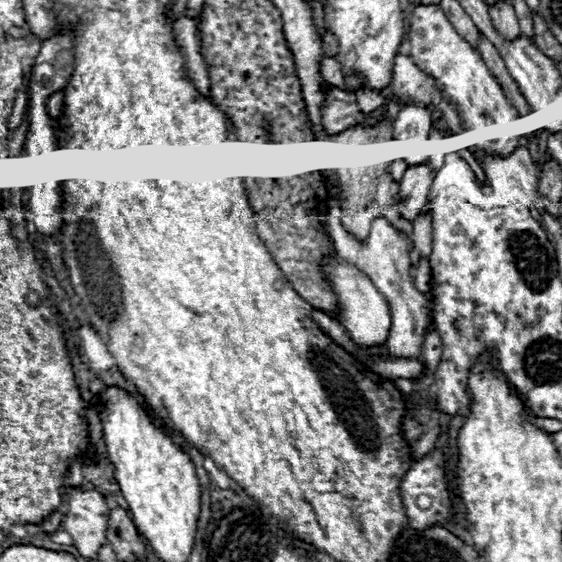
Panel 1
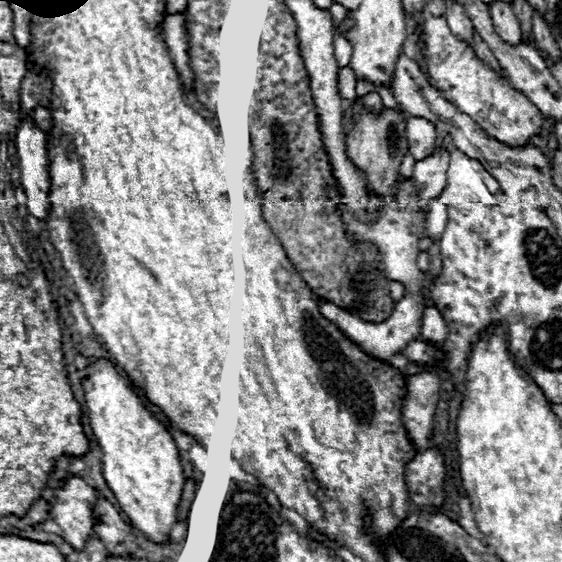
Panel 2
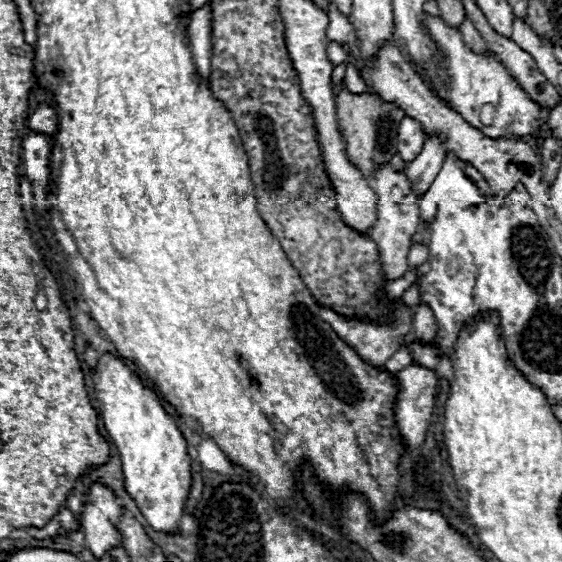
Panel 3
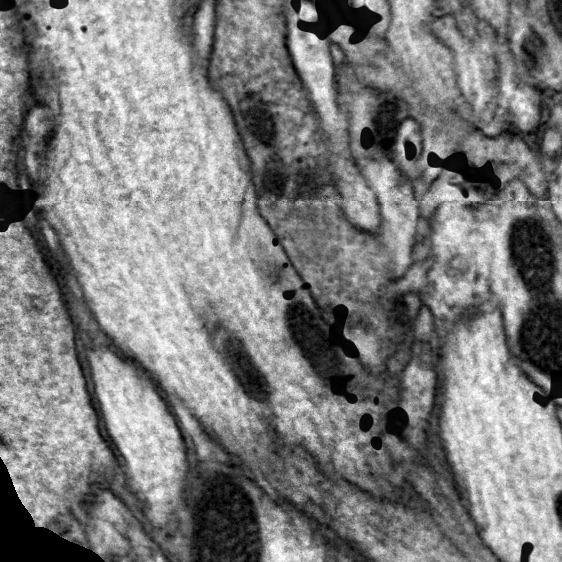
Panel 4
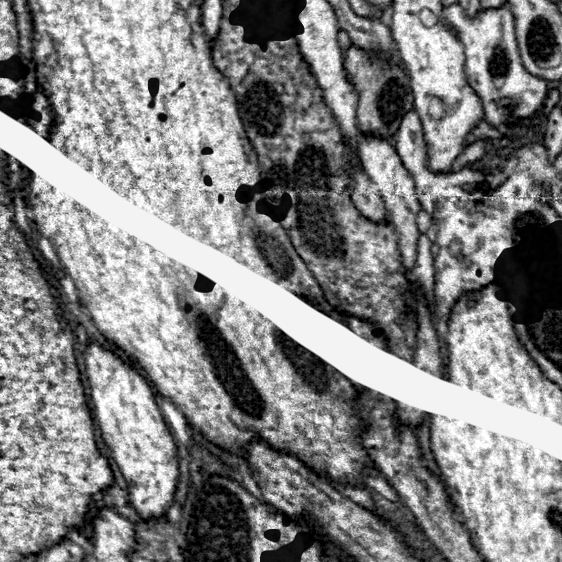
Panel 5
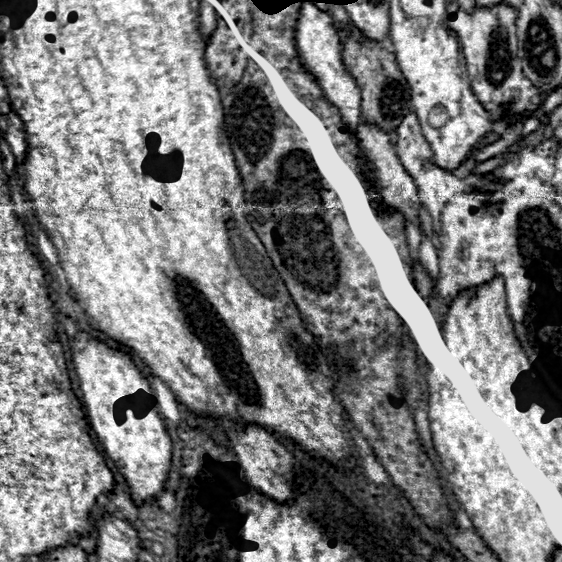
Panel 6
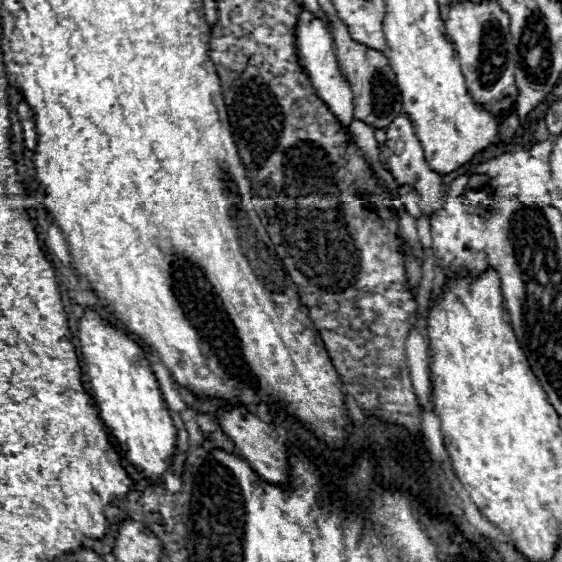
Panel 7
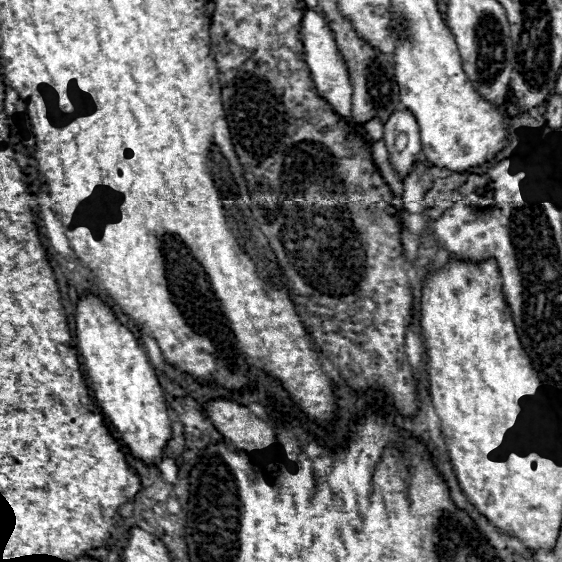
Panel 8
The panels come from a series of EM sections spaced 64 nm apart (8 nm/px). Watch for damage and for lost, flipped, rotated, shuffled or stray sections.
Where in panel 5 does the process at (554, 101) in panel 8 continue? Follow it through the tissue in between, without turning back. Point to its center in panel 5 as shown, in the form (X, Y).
(558, 125)

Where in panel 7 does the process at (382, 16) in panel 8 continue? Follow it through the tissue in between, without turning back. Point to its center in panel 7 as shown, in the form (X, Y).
(364, 17)

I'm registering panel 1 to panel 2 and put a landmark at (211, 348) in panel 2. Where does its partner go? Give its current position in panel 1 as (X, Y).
(218, 352)

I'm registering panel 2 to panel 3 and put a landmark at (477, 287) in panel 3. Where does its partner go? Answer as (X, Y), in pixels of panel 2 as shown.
(489, 289)

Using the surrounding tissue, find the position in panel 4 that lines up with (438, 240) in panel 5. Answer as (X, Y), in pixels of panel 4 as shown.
(434, 246)

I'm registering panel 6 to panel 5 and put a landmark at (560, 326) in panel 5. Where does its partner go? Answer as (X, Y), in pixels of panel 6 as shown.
(558, 333)

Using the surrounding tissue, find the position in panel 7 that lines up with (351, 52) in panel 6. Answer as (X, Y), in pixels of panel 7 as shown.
(343, 57)

